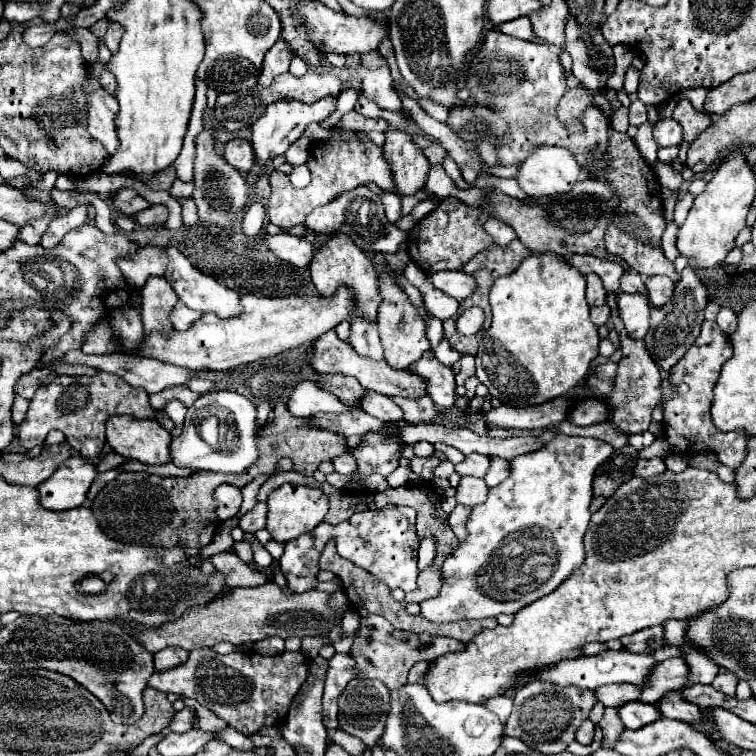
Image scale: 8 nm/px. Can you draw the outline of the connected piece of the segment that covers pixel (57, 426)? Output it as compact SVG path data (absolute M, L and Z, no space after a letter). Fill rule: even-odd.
M98 372L96 376L56 376L50 384L40 386L30 400L30 408L20 426L16 426L16 438L24 450L32 450L42 444L50 430L62 430L68 444L86 460L98 462L106 440L106 422L110 416L132 416L138 420L154 418L156 412L148 402L146 390L138 390L126 384L116 374Z

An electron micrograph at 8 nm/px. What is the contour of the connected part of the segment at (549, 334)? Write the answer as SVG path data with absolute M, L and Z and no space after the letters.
M530 254L512 274L502 276L492 284L492 326L484 334L476 354L476 376L490 390L490 396L510 406L532 406L564 396L584 380L590 362L598 356L600 342L598 328L588 314L590 306L584 298L584 290L584 274L556 254Z

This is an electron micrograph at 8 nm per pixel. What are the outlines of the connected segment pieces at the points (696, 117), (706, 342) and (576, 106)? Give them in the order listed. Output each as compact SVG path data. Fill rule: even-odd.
M680 100L674 108L674 114L672 118L682 126L684 130L684 142L694 142L710 124L710 116L708 114L702 114L698 110L694 110L694 106L690 104L690 100Z
M704 322L700 336L696 342L690 346L690 350L684 354L684 358L670 368L670 388L672 388L672 398L662 404L664 408L664 436L672 446L674 454L688 454L690 448L694 448L694 454L700 452L714 452L718 462L726 464L728 468L736 470L744 458L746 458L746 434L742 430L738 432L720 432L710 418L710 404L712 404L712 388L716 386L720 378L720 370L724 362L732 356L732 344L726 338L726 334L720 332L716 322ZM688 384L688 392L678 396L678 386Z
M578 84L576 88L570 88L566 90L566 94L562 96L560 104L558 104L558 120L570 130L570 132L582 132L584 126L580 122L582 114L590 108L590 106L596 106L592 100L596 94L604 94L606 96L606 90L586 90L586 86Z

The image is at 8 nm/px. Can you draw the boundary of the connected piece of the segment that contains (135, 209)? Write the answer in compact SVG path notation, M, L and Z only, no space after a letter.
M120 188L114 196L112 196L112 202L114 202L114 208L120 212L120 214L124 214L124 216L136 216L140 210L144 210L144 208L148 208L150 204L142 198L142 196L138 196L132 188Z

